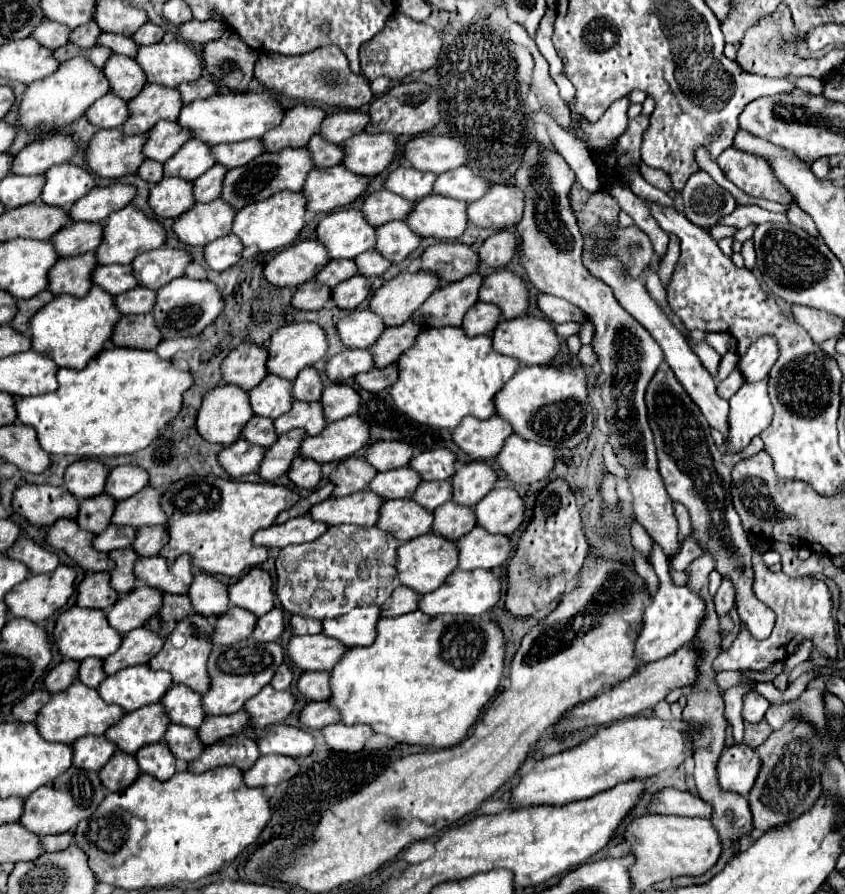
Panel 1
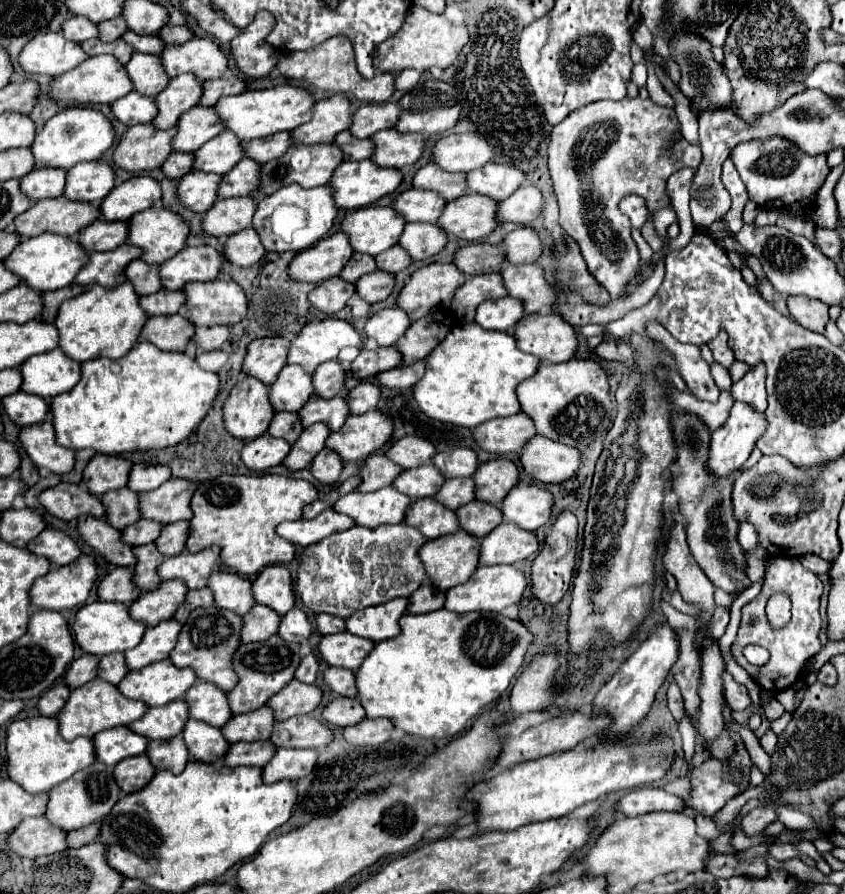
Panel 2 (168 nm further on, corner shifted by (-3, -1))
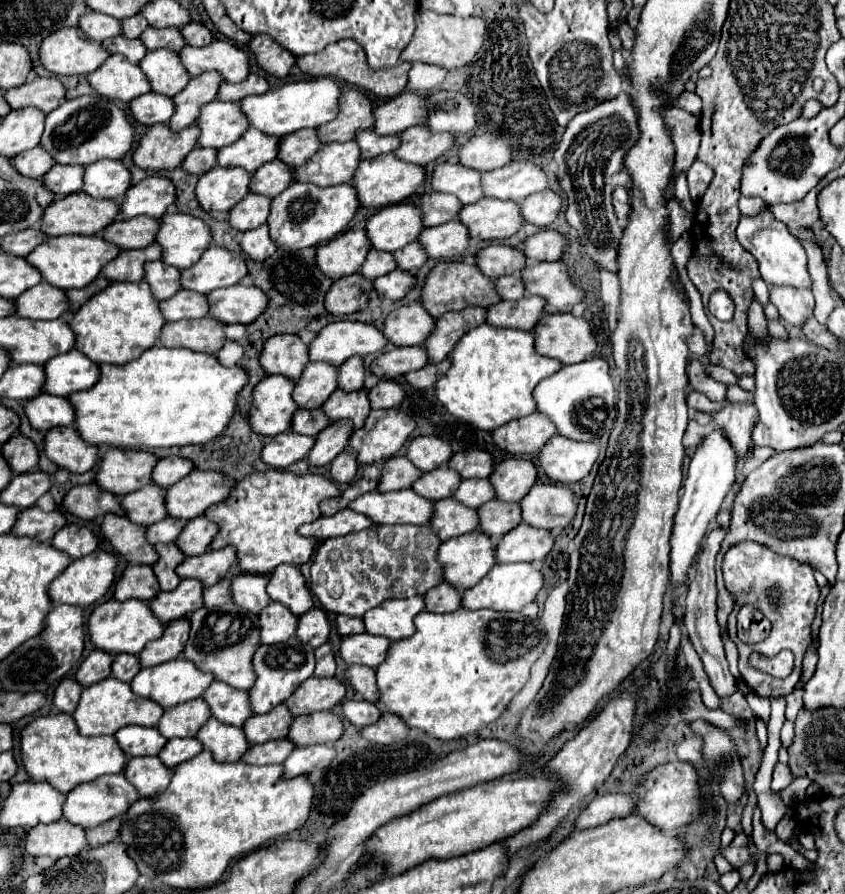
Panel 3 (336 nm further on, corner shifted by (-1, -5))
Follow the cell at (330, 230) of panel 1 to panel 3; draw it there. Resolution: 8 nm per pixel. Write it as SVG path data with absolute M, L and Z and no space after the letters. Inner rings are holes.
M413 203L383 207L373 217L369 217L365 225L373 249L381 251L397 251L407 243L417 241L421 229L425 229L421 209L417 209Z

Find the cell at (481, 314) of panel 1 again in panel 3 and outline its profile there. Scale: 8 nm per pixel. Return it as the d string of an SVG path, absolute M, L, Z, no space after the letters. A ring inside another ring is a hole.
M525 295L519 301L499 301L497 305L489 307L487 323L497 327L533 331L537 319L541 319L541 315L545 313L543 309L545 309L545 299L537 295Z

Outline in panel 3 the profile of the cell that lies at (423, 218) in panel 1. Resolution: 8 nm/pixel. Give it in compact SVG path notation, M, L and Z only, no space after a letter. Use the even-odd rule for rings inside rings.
M485 197L473 205L465 205L459 221L469 227L473 239L507 239L515 235L525 219L515 201Z

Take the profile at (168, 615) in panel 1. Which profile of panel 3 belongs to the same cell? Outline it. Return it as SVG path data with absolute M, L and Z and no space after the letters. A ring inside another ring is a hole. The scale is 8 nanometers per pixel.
M225 577L223 581L219 581L217 585L213 587L205 587L205 593L203 593L203 601L205 601L205 607L221 607L225 603L231 601L231 593L229 593L229 581L231 577Z

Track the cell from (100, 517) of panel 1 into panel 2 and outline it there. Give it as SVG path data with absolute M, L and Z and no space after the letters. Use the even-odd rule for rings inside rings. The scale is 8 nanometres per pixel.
M123 487L117 491L107 491L101 495L105 507L107 523L115 525L115 529L123 529L135 521L139 521L139 501L137 493Z

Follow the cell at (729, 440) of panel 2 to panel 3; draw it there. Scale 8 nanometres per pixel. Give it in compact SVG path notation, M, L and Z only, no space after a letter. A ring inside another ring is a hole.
M721 431L709 433L703 439L703 443L697 447L697 451L691 459L691 465L689 465L687 479L683 483L683 495L679 501L679 509L675 513L673 533L671 533L671 541L669 541L669 545L671 545L671 553L669 553L671 585L681 585L687 581L687 571L699 551L701 539L713 525L713 519L715 519L717 511L721 509L721 503L723 503L727 491L731 489L731 485L735 481L735 467L737 467L737 455L733 453L733 447L729 445L727 437Z

